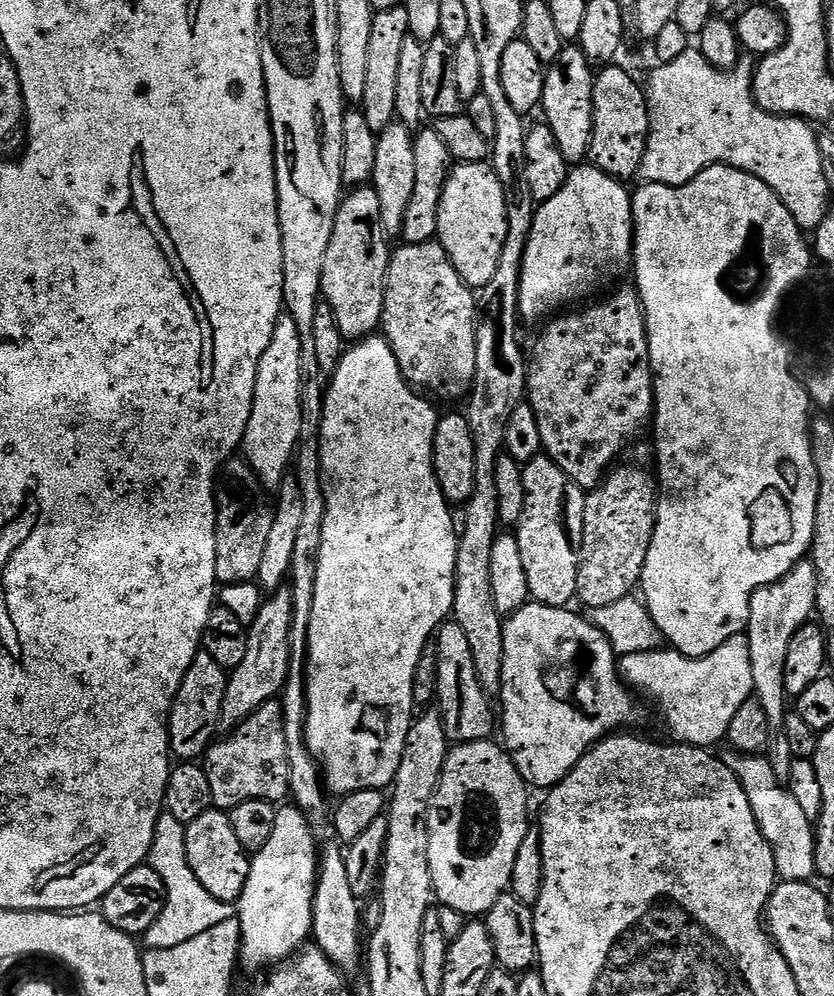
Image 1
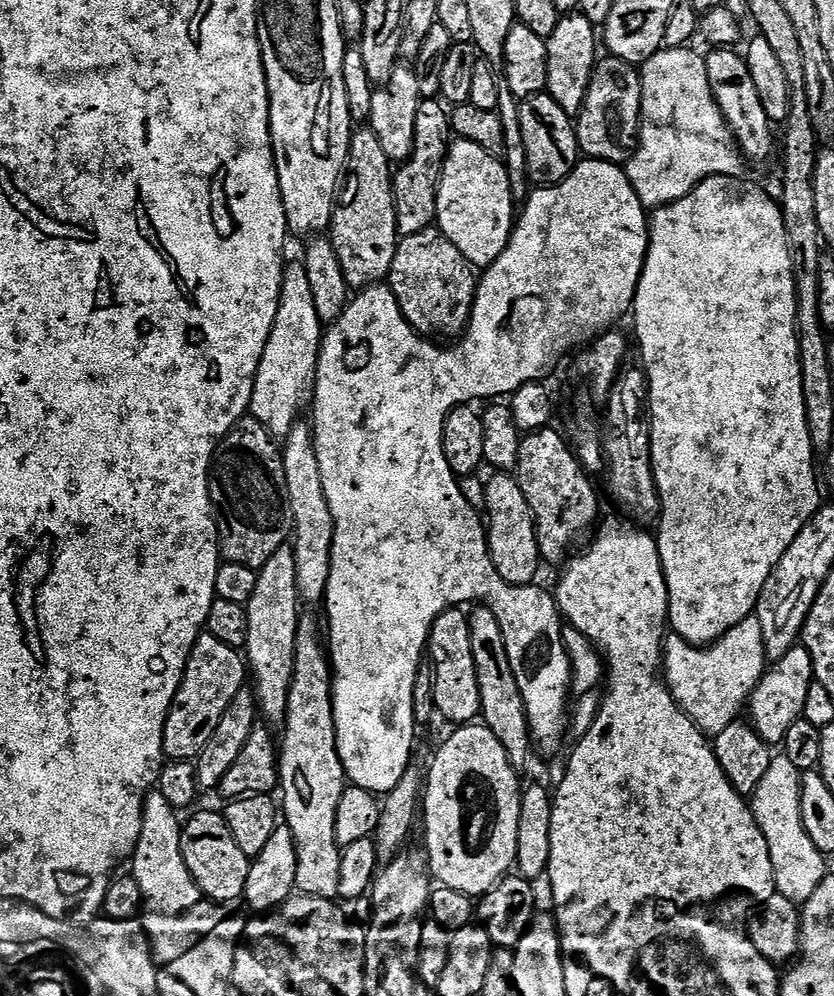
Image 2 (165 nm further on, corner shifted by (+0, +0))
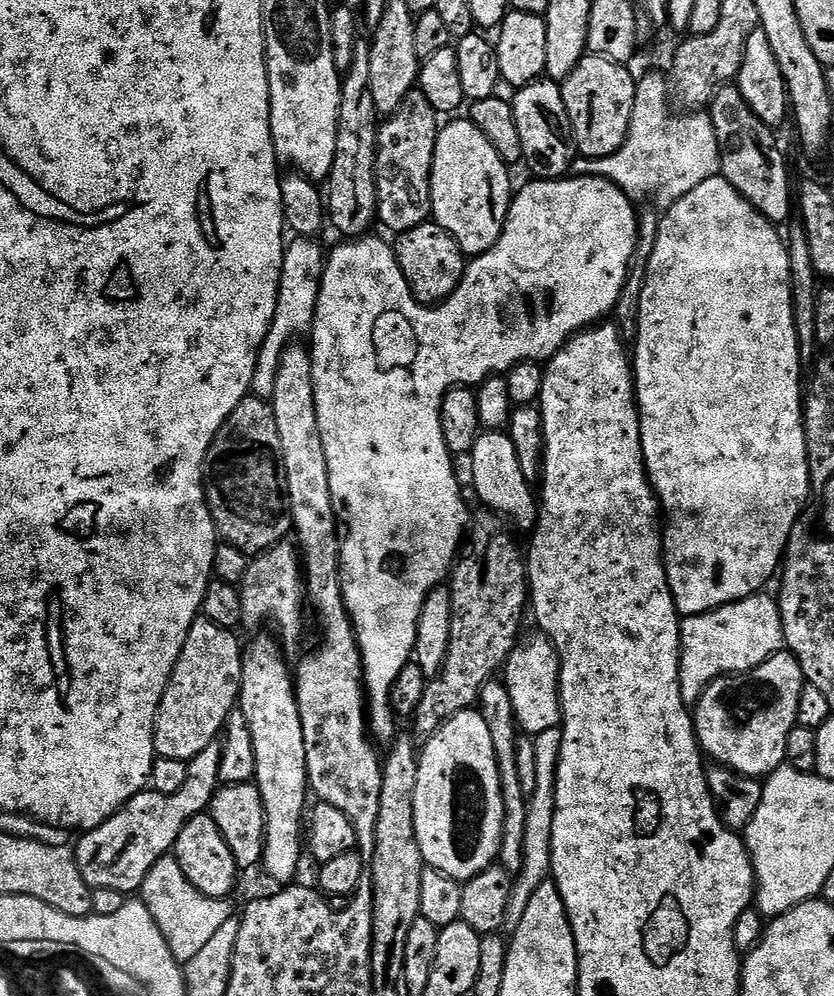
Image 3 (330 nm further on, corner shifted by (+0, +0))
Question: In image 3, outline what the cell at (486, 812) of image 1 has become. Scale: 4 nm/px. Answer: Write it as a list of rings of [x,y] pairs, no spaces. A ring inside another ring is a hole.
[[[467,710],[450,717],[423,745],[418,786],[414,790],[414,830],[425,865],[437,868],[454,880],[466,881],[497,863],[504,838],[504,803],[494,741],[480,711]]]

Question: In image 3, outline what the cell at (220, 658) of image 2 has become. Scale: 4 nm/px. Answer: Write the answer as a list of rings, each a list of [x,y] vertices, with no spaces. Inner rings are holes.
[[[198,618],[190,626],[190,634],[182,646],[182,654],[174,666],[156,715],[154,746],[157,757],[190,761],[206,746],[217,743],[228,716],[240,699],[244,652],[235,631],[214,626],[214,622]]]

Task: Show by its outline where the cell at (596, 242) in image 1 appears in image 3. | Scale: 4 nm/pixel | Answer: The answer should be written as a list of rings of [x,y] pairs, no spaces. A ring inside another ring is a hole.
[[[573,175],[571,178],[561,178],[559,180],[542,180],[539,178],[531,181],[533,184],[528,184],[524,189],[517,191],[512,198],[512,204],[508,207],[508,220],[504,224],[502,234],[498,238],[498,242],[492,247],[489,252],[483,252],[482,255],[475,257],[465,267],[464,277],[460,279],[460,284],[457,288],[447,296],[445,300],[440,301],[435,306],[429,306],[420,303],[416,295],[410,290],[410,286],[406,282],[406,278],[402,274],[400,264],[396,260],[396,253],[391,243],[387,244],[384,240],[379,240],[378,237],[372,236],[373,234],[365,234],[359,238],[349,239],[347,242],[340,242],[333,252],[327,257],[324,265],[324,277],[320,283],[320,293],[318,294],[318,306],[316,307],[316,317],[312,323],[312,330],[310,333],[310,351],[312,354],[312,369],[314,370],[314,402],[318,410],[318,430],[322,434],[322,450],[326,450],[326,466],[330,474],[330,490],[332,495],[336,497],[337,501],[342,505],[342,512],[348,515],[348,533],[345,531],[342,536],[342,543],[340,545],[340,581],[342,582],[342,594],[344,601],[348,607],[348,613],[352,616],[352,624],[356,628],[356,637],[358,638],[358,646],[362,654],[362,662],[364,663],[364,686],[366,689],[366,700],[370,705],[370,732],[377,741],[385,740],[391,741],[397,735],[396,720],[392,717],[392,704],[388,699],[392,696],[392,687],[396,684],[396,679],[404,672],[404,667],[410,664],[416,651],[416,631],[418,630],[418,618],[422,614],[422,606],[426,602],[426,598],[435,588],[441,587],[449,579],[450,573],[458,559],[458,553],[462,548],[462,541],[466,536],[466,529],[469,527],[470,519],[468,520],[468,508],[464,505],[464,496],[460,493],[460,480],[456,477],[456,468],[452,465],[454,460],[453,453],[448,451],[446,442],[442,438],[442,422],[440,421],[440,407],[444,401],[444,396],[452,388],[459,388],[461,386],[479,386],[493,374],[507,374],[514,365],[523,364],[525,362],[547,362],[555,356],[559,348],[564,347],[577,332],[593,327],[605,318],[611,317],[616,311],[616,303],[622,294],[622,286],[628,277],[628,264],[632,260],[632,255],[636,249],[636,226],[638,223],[638,212],[635,208],[633,201],[628,199],[627,194],[616,184],[611,184],[608,180],[604,180],[601,176],[578,176]]]

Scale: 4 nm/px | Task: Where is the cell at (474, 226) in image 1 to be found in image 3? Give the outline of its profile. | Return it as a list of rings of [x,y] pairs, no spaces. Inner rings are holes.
[[[471,119],[445,123],[436,135],[430,182],[431,219],[456,239],[465,257],[478,257],[483,252],[489,252],[498,242],[508,220],[508,207],[514,195],[508,172],[509,165],[504,163],[494,146],[490,146],[486,134],[482,134],[482,130],[478,130]]]

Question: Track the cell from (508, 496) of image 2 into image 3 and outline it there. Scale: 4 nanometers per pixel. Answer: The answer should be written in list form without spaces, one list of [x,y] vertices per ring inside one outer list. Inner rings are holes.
[[[484,430],[477,436],[472,451],[472,484],[476,492],[485,500],[485,505],[513,520],[525,534],[535,529],[538,519],[538,496],[532,493],[530,477],[522,470],[518,462],[518,450],[504,430]],[[505,512],[505,513],[504,513]],[[508,516],[509,517],[508,517]]]

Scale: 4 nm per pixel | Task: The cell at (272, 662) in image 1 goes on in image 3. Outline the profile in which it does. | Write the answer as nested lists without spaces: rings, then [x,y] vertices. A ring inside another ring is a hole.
[[[217,742],[206,746],[202,754],[187,761],[188,781],[182,790],[178,790],[178,794],[163,796],[151,790],[139,792],[102,826],[80,838],[76,845],[76,865],[80,867],[82,878],[89,888],[139,893],[152,867],[175,849],[178,834],[182,834],[186,822],[209,811],[221,787],[223,750],[223,743]]]

